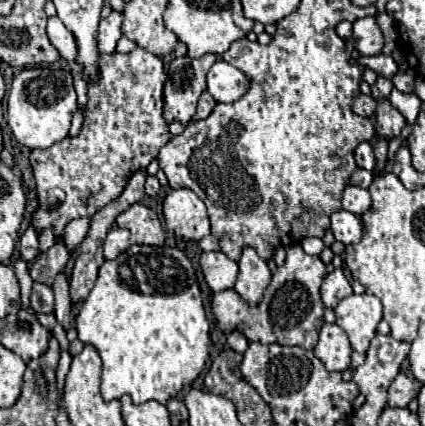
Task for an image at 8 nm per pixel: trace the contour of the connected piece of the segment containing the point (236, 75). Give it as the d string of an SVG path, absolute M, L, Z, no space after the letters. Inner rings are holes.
M218 60L208 70L208 92L216 102L236 102L248 90L248 78L232 64Z

